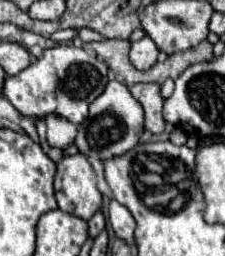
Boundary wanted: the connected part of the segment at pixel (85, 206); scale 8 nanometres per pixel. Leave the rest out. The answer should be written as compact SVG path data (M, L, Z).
M64 156L56 164L54 192L58 208L82 220L90 220L102 204L102 194L96 188L96 174L86 156Z

